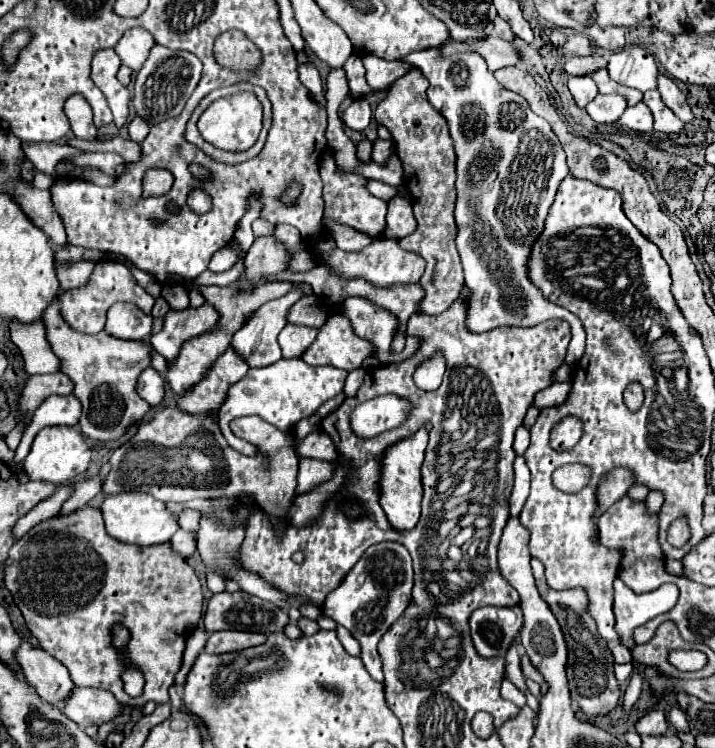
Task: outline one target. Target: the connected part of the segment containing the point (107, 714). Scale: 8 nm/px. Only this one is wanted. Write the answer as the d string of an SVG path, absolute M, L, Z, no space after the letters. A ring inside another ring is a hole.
M73 688L73 696L69 696L69 700L65 702L63 714L73 720L79 728L85 726L101 726L107 722L113 722L113 718L123 714L123 704L117 702L117 698L109 692L109 690L101 690L101 688Z

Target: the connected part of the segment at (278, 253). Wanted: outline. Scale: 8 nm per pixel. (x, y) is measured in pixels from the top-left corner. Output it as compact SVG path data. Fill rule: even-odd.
M261 236L253 242L245 256L247 278L251 282L259 282L263 274L285 272L289 260L289 250L281 242L277 242L275 236Z

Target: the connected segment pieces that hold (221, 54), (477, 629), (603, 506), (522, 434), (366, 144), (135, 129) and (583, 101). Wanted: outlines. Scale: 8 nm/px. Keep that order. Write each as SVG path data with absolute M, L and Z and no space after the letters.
M227 30L215 40L213 48L219 66L231 72L255 72L261 66L259 48L239 30Z
M485 606L471 616L471 636L477 652L485 658L505 656L521 628L523 614L519 608Z
M614 468L603 477L601 484L597 486L597 502L599 510L595 514L595 534L593 538L597 540L597 520L599 516L621 497L627 494L629 488L634 484L634 476L627 468Z
M521 426L521 428L515 432L513 449L519 456L523 456L525 450L527 450L527 446L529 446L529 430L527 430L525 426Z
M364 139L357 144L356 148L357 157L363 164L368 164L371 161L372 141Z
M136 116L128 127L129 138L134 142L140 144L149 134L150 125L147 120Z
M571 76L567 86L569 86L569 90L571 90L571 94L573 94L579 108L585 108L599 94L599 90L597 90L595 82L591 80L591 76Z

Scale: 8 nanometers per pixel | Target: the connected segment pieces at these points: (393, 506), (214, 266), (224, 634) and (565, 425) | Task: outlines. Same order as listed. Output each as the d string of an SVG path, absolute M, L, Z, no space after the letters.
M421 426L417 432L411 436L395 442L385 450L385 456L381 458L381 480L379 480L379 492L381 492L381 508L387 514L389 524L403 532L411 530L421 514L421 498L423 498L423 488L421 488L421 464L427 448L427 426Z
M225 246L225 248L221 248L221 250L211 258L209 270L211 270L211 272L225 272L225 270L229 270L229 268L234 266L238 258L238 252L235 252L235 250L229 248L229 246Z
M221 630L213 632L211 638L207 640L205 652L209 654L227 654L227 652L237 652L245 650L251 646L259 646L267 640L265 634L255 634L255 632L239 632L239 630Z
M565 418L551 432L551 448L569 450L569 448L573 448L577 444L577 440L581 438L581 434L583 434L583 424L579 420Z

